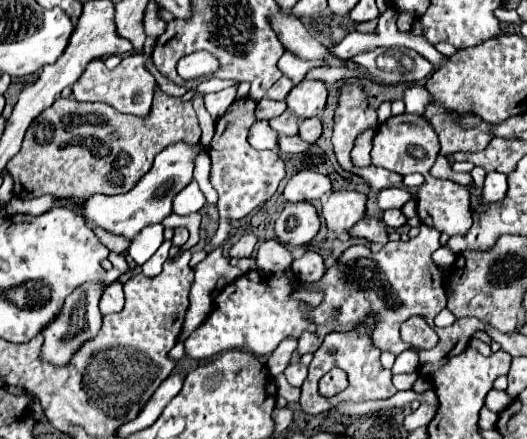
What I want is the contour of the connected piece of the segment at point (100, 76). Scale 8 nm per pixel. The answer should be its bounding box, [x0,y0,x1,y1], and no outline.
[72,52,158,116]

